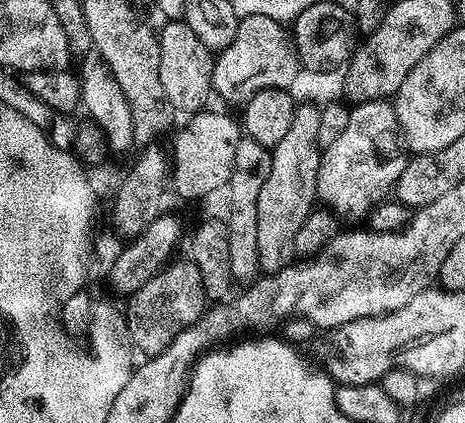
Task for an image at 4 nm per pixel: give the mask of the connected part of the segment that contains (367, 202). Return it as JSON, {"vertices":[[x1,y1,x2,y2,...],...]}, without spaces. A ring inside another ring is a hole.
{"vertices":[[370,100,354,105,345,130,328,148,322,149,314,195,336,217,366,217,375,205,382,205,388,199,386,196,392,195,404,163,405,149,395,127,394,103]]}

